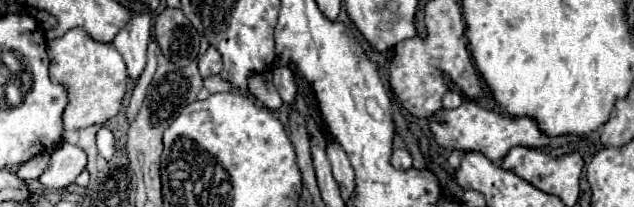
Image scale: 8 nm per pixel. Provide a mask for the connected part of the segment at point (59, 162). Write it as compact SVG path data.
M62 143L60 149L56 149L38 177L38 181L46 189L66 189L86 167L86 153L70 143Z

